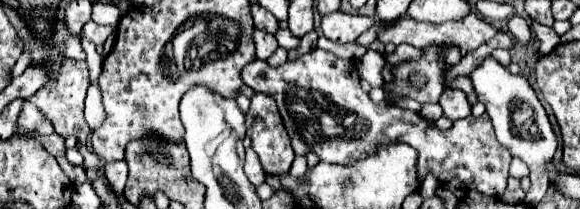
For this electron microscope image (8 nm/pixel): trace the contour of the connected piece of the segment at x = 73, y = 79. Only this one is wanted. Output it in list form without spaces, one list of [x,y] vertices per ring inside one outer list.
[[[65,60],[63,66],[61,66],[61,74],[59,74],[57,82],[51,84],[51,86],[45,86],[41,90],[37,90],[31,96],[31,102],[37,104],[41,108],[41,112],[53,122],[57,134],[61,134],[61,136],[75,136],[80,141],[80,152],[84,158],[83,167],[88,171],[97,172],[101,169],[100,159],[96,154],[89,152],[86,148],[87,136],[91,132],[91,128],[87,126],[85,116],[83,116],[87,88],[89,88],[87,62],[85,60]]]

